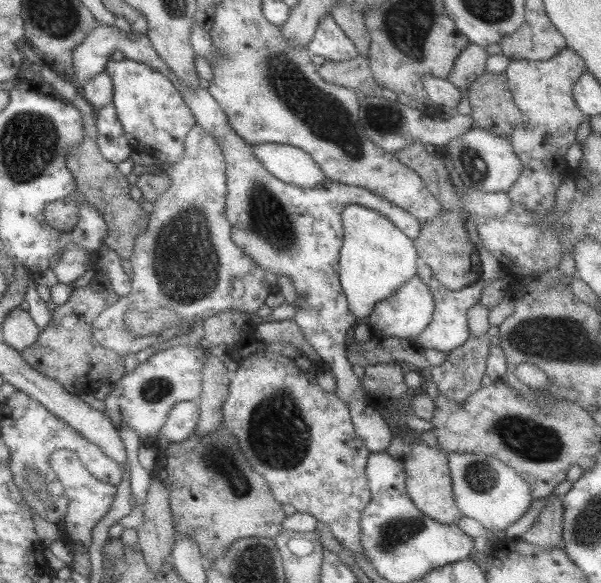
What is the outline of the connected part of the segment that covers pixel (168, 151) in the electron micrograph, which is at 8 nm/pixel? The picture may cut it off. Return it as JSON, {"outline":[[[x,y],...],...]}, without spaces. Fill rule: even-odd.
{"outline":[[[129,58],[107,60],[104,70],[113,85],[112,106],[128,144],[134,151],[145,152],[165,163],[180,160],[185,138],[194,128],[192,112],[173,83],[157,69]]]}

